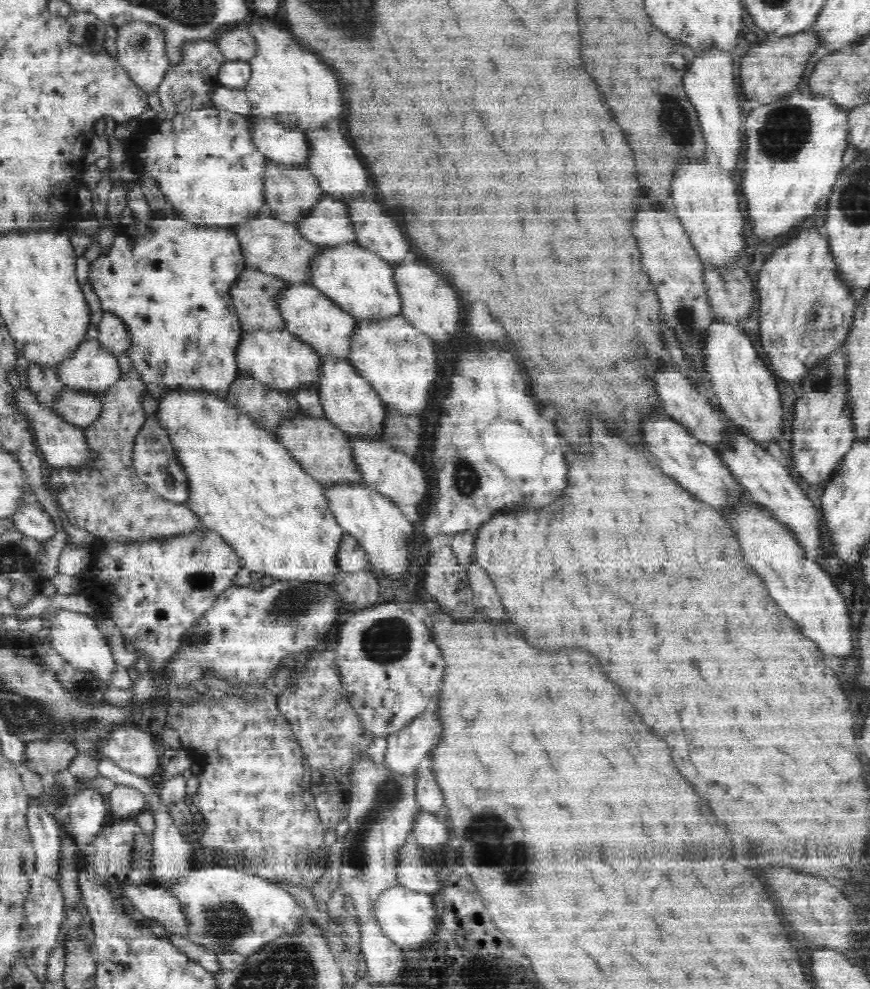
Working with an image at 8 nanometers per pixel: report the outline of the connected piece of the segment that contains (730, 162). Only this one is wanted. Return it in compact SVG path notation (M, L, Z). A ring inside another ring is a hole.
M697 53L690 72L686 74L686 94L696 104L696 110L702 124L702 134L705 142L712 148L718 159L718 168L724 172L734 174L738 162L744 160L746 134L742 117L742 102L740 102L740 88L734 76L734 64L730 54Z

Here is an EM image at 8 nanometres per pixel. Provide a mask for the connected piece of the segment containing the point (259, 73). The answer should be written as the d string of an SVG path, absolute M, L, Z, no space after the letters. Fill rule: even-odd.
M256 18L246 27L257 35L258 44L261 44L257 56L249 62L252 67L250 80L242 88L253 119L274 121L280 126L309 133L326 129L330 120L344 118L342 112L346 110L346 102L342 88L328 66L298 45L288 30L264 22L256 24Z

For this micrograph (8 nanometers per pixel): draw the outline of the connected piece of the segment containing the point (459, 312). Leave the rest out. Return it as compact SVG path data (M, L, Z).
M416 258L404 266L394 267L394 277L403 303L402 316L428 335L434 344L444 346L458 336L463 325L464 310L460 308L460 300L456 292L428 264L418 260L422 258Z

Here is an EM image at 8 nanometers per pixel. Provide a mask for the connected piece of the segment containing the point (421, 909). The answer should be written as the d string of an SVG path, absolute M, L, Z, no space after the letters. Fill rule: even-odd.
M398 884L382 894L377 902L376 913L382 930L403 949L424 948L424 944L432 944L432 936L440 930L440 910L437 910L431 894L410 890Z

